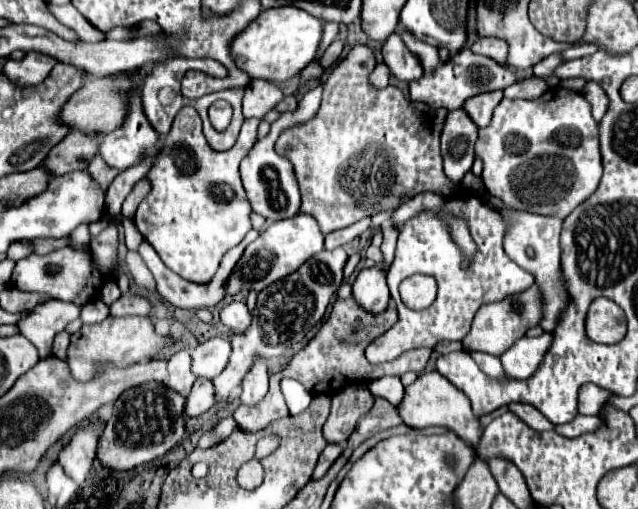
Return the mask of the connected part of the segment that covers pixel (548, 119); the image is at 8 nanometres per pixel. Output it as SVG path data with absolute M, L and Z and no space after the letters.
M550 87L538 99L502 99L494 109L492 123L486 129L480 129L476 157L484 163L482 181L492 195L518 207L520 211L540 215L566 217L596 191L602 177L598 123L592 117L590 103L580 91L564 87Z

